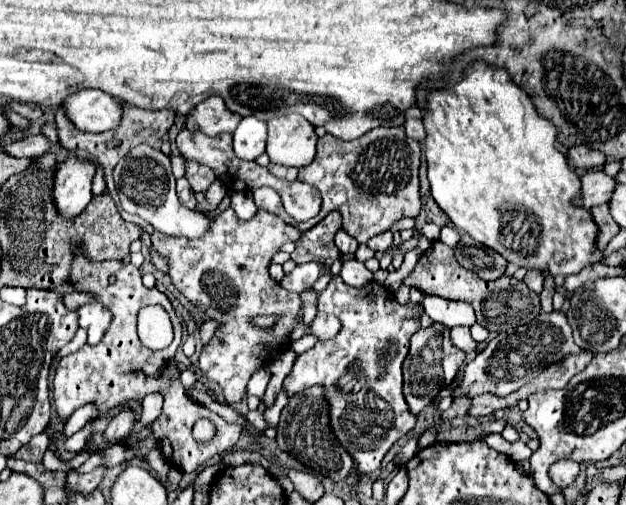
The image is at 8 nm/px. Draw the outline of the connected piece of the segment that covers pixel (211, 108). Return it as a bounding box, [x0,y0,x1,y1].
[186,97,240,137]

